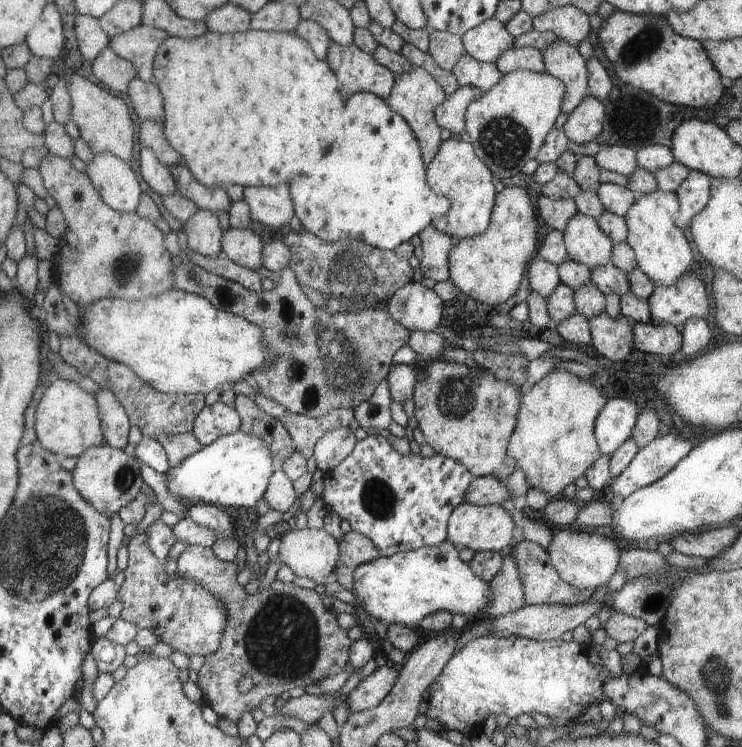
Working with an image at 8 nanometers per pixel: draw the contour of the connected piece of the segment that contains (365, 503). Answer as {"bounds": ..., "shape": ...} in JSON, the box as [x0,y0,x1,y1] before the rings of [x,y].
{"bounds":[322,431,474,557],"shape":[[[369,431],[368,436],[363,440],[357,440],[354,450],[338,464],[332,470],[323,473],[324,479],[324,494],[322,494],[322,500],[327,511],[336,512],[340,516],[341,520],[348,520],[352,531],[358,531],[364,536],[373,540],[373,543],[377,545],[381,552],[382,557],[392,556],[396,553],[413,551],[426,545],[437,545],[441,542],[448,540],[448,522],[452,518],[454,510],[462,503],[466,501],[466,496],[470,484],[472,484],[474,476],[459,460],[454,460],[454,457],[449,457],[440,453],[434,453],[430,457],[422,457],[420,454],[400,454],[396,451],[387,441],[387,438],[380,435],[375,431]]]}

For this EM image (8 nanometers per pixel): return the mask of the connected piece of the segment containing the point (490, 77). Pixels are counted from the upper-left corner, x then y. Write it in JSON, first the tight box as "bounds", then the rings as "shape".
{"bounds":[451,53,504,93],"shape":[[[468,53],[462,55],[451,70],[458,81],[459,86],[475,86],[485,93],[504,76],[494,63],[478,62]]]}

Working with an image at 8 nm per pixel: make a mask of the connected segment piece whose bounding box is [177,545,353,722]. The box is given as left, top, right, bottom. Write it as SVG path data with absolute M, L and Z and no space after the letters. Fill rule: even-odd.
M188 545L177 559L177 570L183 577L198 581L201 585L204 585L211 593L218 595L227 608L227 626L225 628L225 634L221 640L221 647L214 652L213 655L208 655L205 657L204 664L198 671L197 685L203 692L204 700L206 700L206 704L208 704L207 706L213 708L220 718L228 718L228 720L232 720L232 722L238 722L245 712L252 712L252 710L259 706L260 702L266 698L276 698L285 690L288 692L296 686L301 686L304 689L309 684L317 683L318 681L322 680L322 678L326 678L328 676L328 672L330 672L330 674L336 674L336 672L338 672L338 670L340 670L340 668L346 664L346 660L348 660L348 654L350 654L350 652L348 652L348 648L351 647L350 644L353 644L353 642L350 642L350 638L348 638L346 630L342 630L342 628L338 626L338 622L336 622L336 616L334 616L330 610L326 610L326 608L324 608L324 604L322 604L322 598L320 598L320 595L314 589L303 589L294 583L285 583L277 579L272 581L268 587L262 589L256 588L255 586L247 587L240 585L236 581L238 573L236 570L241 565L240 559L241 557L237 557L232 561L221 561L212 553L211 547L203 547L202 545ZM244 674L248 674L248 676L252 678L253 682L252 689L249 692L246 692L246 694L240 693L236 686L238 680L240 680L240 677L244 676Z

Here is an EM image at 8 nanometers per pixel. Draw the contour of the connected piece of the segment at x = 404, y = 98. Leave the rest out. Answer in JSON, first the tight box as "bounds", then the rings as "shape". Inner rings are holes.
{"bounds":[385,67,447,167],"shape":[[[414,67],[410,72],[402,73],[398,76],[393,84],[393,90],[385,98],[386,104],[399,114],[413,130],[417,138],[424,164],[428,167],[433,161],[434,156],[437,155],[438,147],[441,146],[442,138],[440,132],[442,128],[437,123],[434,116],[434,111],[439,104],[446,100],[447,94],[440,88],[440,85],[428,74],[424,68]]]}

